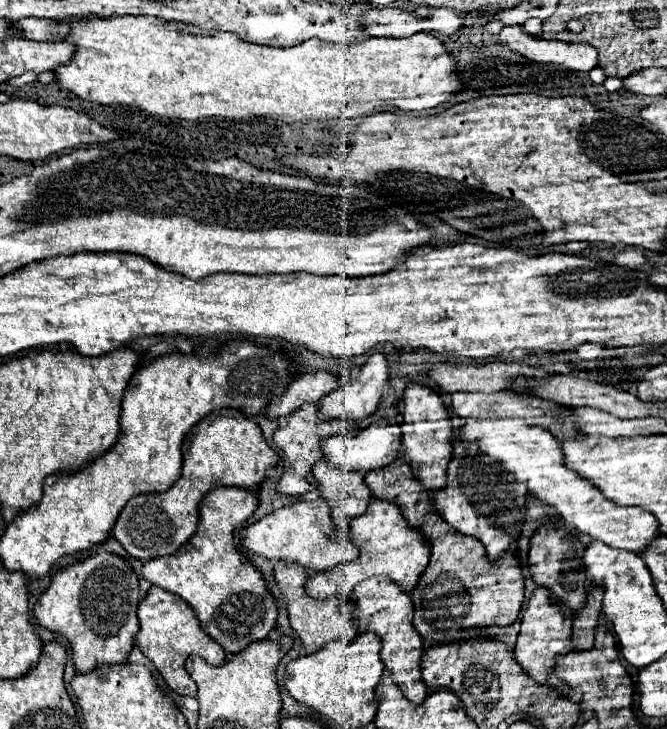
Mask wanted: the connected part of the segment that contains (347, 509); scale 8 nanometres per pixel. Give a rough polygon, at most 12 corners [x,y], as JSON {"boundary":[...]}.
{"boundary":[[314,464],[334,518],[356,518],[372,494],[364,474]]}

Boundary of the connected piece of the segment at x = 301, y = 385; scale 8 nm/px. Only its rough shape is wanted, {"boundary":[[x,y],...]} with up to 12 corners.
{"boundary":[[322,370],[296,378],[268,404],[268,418],[320,402],[342,380]]}

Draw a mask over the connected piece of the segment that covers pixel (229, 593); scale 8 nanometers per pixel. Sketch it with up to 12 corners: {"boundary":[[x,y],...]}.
{"boundary":[[210,490],[198,534],[144,578],[184,598],[228,654],[278,604],[234,544],[258,492]]}

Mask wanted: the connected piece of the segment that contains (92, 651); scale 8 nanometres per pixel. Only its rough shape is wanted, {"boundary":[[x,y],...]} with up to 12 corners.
{"boundary":[[98,552],[56,572],[36,602],[76,670],[126,662],[138,576]]}

